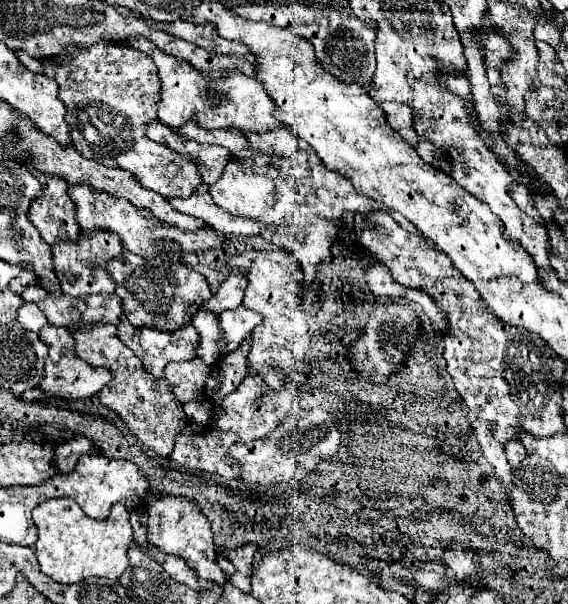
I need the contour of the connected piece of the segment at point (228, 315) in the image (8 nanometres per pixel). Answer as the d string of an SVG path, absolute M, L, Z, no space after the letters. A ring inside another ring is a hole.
M238 307L232 311L222 311L220 313L220 331L222 331L222 341L226 343L226 353L234 353L238 345L244 341L250 331L260 325L260 315L254 311L248 311L246 307Z

